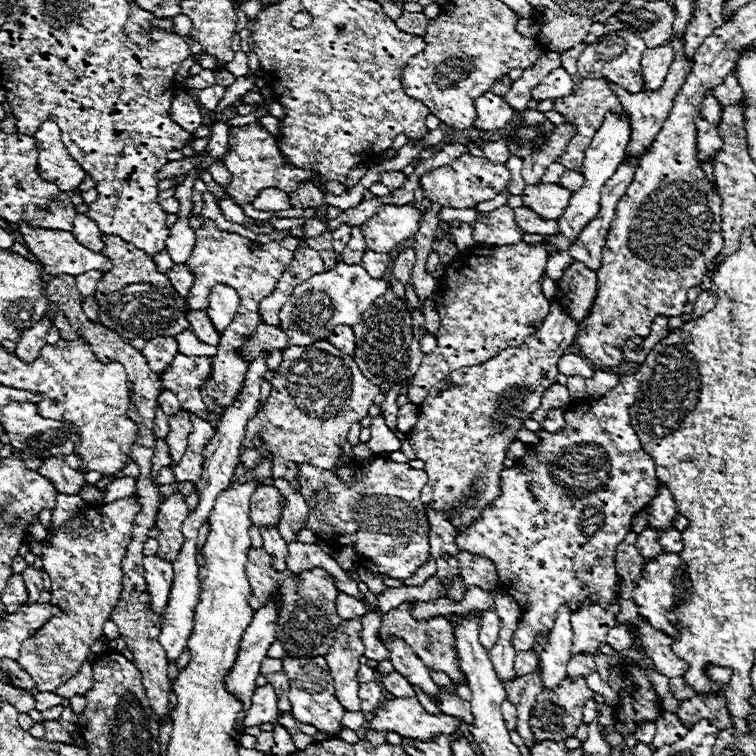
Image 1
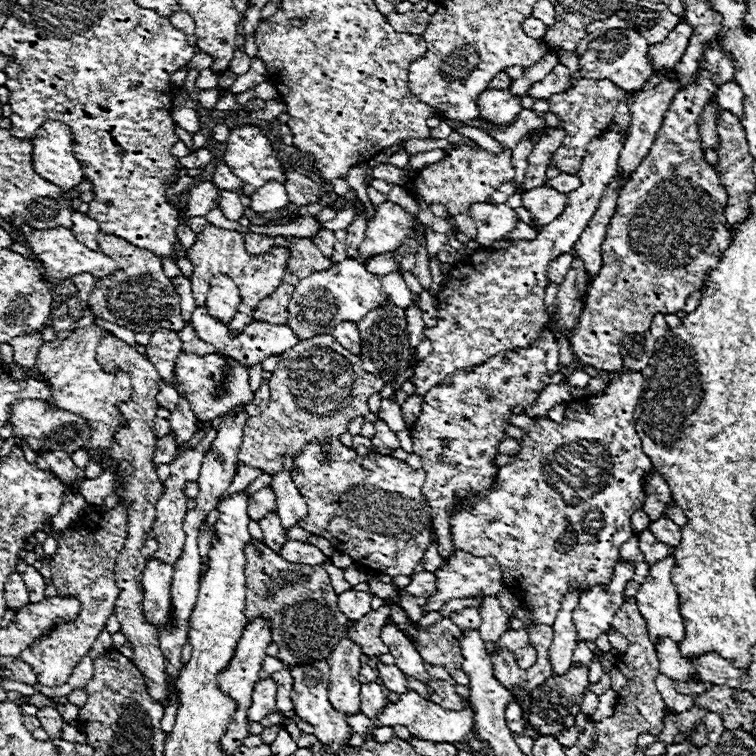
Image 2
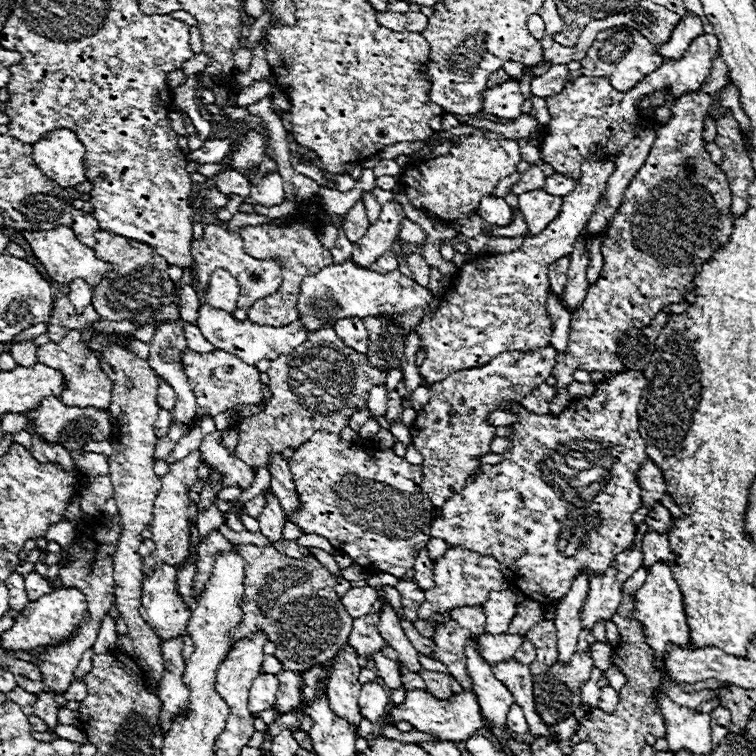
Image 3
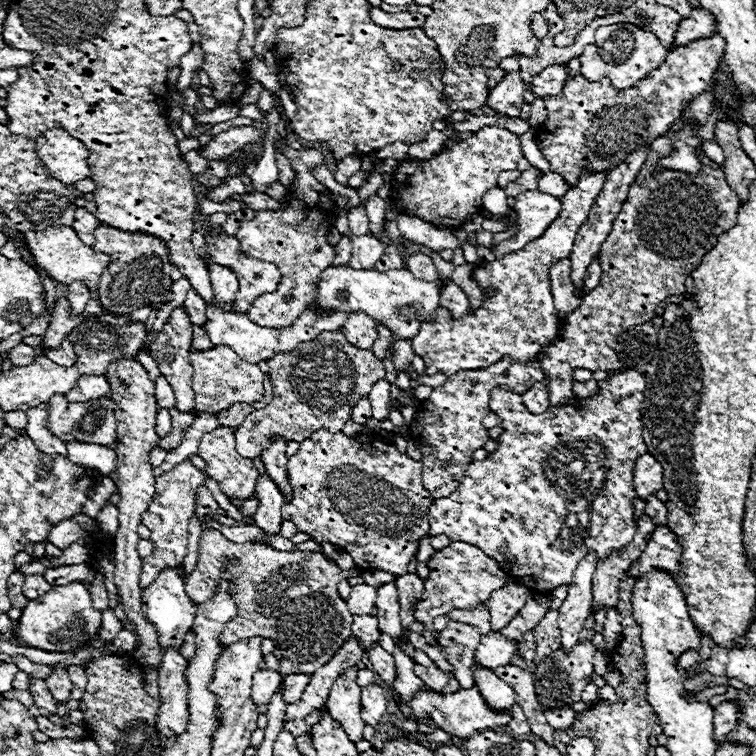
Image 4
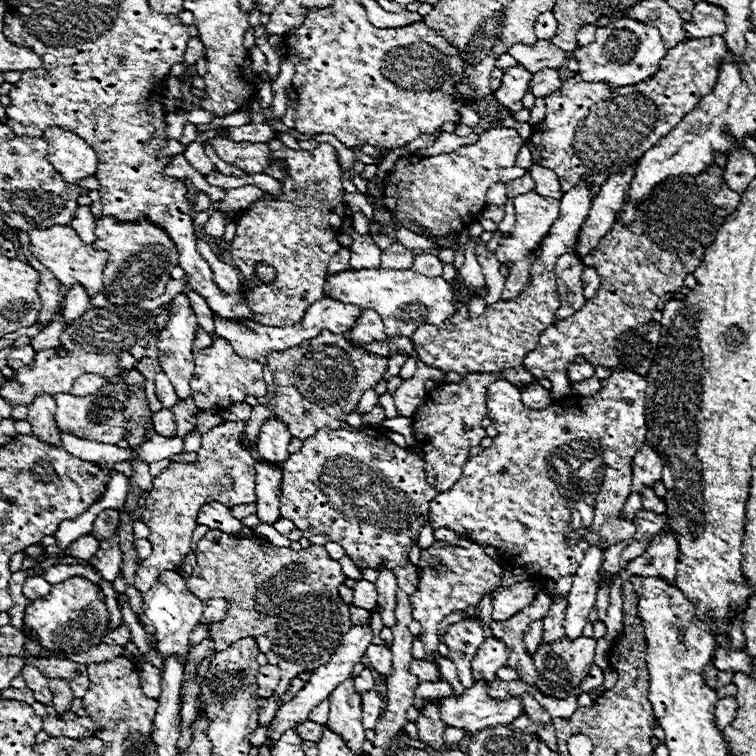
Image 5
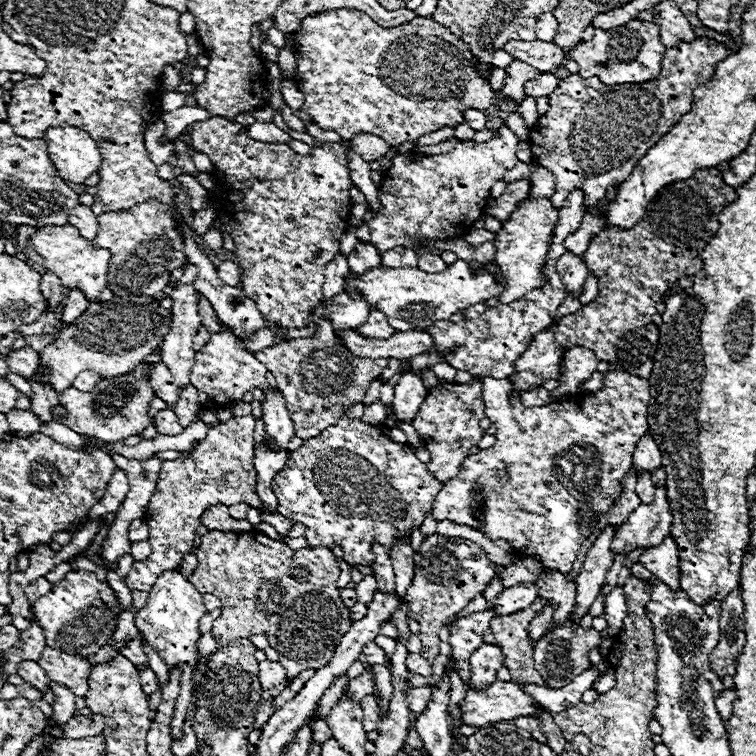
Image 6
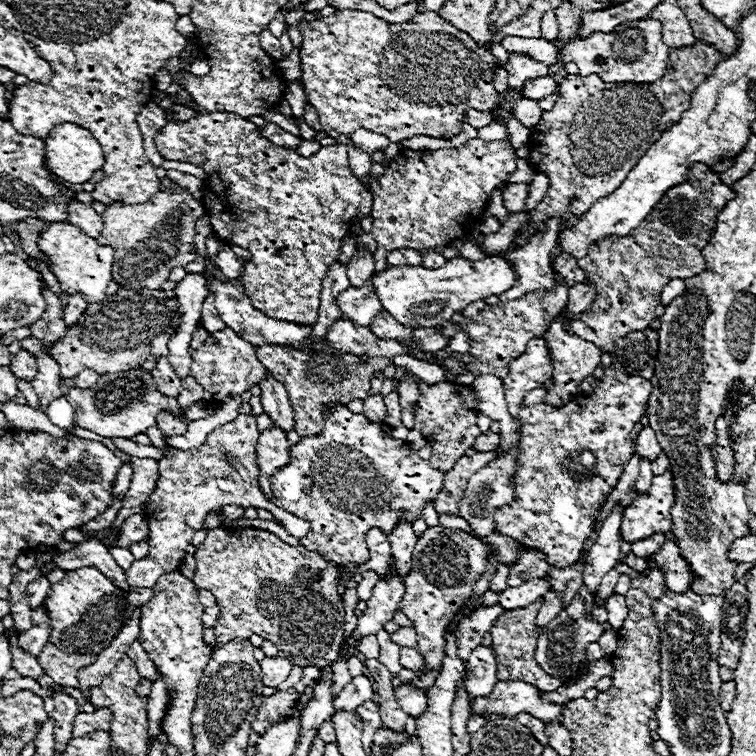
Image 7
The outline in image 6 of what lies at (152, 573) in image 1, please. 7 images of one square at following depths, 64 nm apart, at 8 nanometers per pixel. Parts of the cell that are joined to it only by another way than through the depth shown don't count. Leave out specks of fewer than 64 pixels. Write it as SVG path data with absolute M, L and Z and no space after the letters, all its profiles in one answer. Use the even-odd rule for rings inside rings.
M162 572L160 580L156 580L156 584L152 586L152 592L148 592L146 606L136 614L136 628L142 632L148 644L158 652L162 662L168 668L172 668L174 664L182 668L182 680L180 680L182 688L176 700L176 716L172 718L172 736L176 736L176 740L182 736L184 714L192 698L192 670L198 664L198 654L196 654L196 642L200 638L198 622L204 616L204 612L206 610L202 604L202 596L192 588L192 584L180 572Z

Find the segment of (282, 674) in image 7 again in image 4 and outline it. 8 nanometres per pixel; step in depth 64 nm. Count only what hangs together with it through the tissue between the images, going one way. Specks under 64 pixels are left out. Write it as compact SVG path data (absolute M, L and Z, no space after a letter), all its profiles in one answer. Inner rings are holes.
M260 670L254 676L254 686L252 686L252 702L256 706L268 704L270 698L276 694L280 686L280 674L276 670Z

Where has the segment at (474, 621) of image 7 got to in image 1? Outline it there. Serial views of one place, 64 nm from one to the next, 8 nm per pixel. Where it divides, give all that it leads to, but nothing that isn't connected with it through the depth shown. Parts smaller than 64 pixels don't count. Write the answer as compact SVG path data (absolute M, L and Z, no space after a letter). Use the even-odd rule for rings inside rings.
M404 602L398 608L390 610L386 616L382 616L382 626L378 630L380 640L384 642L388 636L402 638L416 652L416 656L424 662L424 666L428 670L446 672L452 680L460 680L460 670L456 666L458 656L456 656L456 648L454 648L454 632L452 632L450 622L442 616L434 616L434 618L428 618L428 620L414 620L412 608L414 608L414 602Z

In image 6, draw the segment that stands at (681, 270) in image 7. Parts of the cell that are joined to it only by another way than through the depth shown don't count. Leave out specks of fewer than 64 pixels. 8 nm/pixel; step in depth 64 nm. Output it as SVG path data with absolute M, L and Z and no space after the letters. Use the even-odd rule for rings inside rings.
M718 168L706 172L706 176L712 174L712 178L692 176L666 184L648 204L644 216L634 228L606 228L592 240L582 260L586 268L598 276L598 296L578 312L534 336L532 348L520 356L516 372L510 376L516 392L540 386L544 380L558 380L562 354L572 346L588 348L598 360L614 364L618 360L616 340L630 330L650 324L662 294L680 278L694 276L702 268L700 252L720 228L718 214L738 198L736 190L724 184Z

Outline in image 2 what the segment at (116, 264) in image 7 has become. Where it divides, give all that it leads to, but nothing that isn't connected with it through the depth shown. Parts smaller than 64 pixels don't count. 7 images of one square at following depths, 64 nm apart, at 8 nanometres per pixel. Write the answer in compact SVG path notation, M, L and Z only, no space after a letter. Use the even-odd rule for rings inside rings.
M100 232L98 242L100 242L100 252L104 252L104 256L112 258L118 266L112 274L108 274L96 282L96 288L88 300L90 310L100 320L128 328L136 334L140 330L148 330L148 334L152 334L160 328L180 332L186 326L186 320L180 316L180 298L172 286L172 280L162 272L160 258L156 254L152 254L144 248L136 248L136 246L128 244L126 240L112 236L112 234Z

